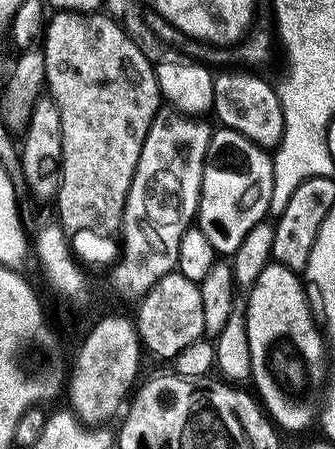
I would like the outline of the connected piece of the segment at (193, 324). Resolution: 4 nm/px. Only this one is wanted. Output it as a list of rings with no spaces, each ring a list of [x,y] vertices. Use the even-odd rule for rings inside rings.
[[[177,270],[169,272],[156,286],[152,286],[141,297],[136,315],[138,338],[143,349],[166,362],[184,350],[184,346],[192,346],[192,342],[203,339],[204,336],[204,298],[200,298],[199,281],[184,278]]]

